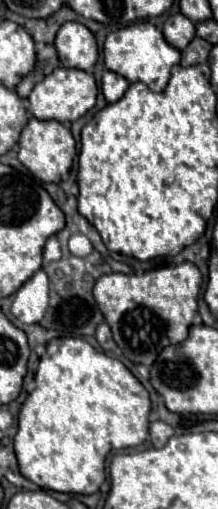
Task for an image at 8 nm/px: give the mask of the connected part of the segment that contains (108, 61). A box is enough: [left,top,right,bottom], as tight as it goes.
[104,22,180,92]

